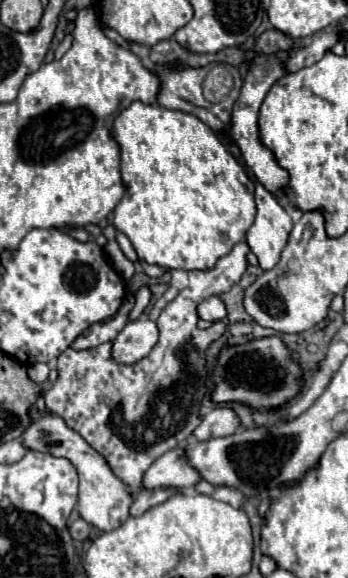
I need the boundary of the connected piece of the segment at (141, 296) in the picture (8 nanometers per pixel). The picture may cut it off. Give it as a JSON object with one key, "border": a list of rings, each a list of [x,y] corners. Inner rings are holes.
{"border":[[[142,287],[142,289],[136,293],[136,305],[134,305],[132,313],[130,313],[130,319],[136,319],[136,317],[144,311],[144,307],[148,305],[148,301],[150,301],[150,299],[152,299],[150,289],[148,289],[148,287]]]}

